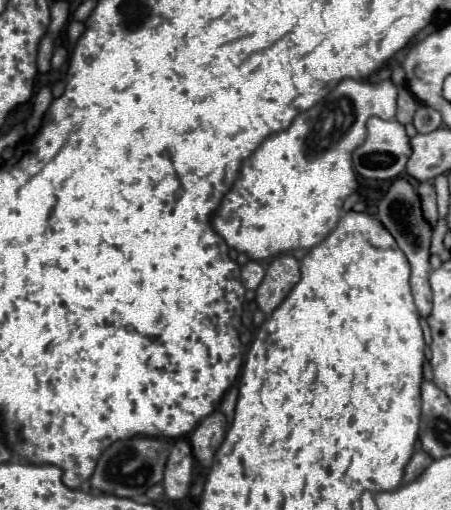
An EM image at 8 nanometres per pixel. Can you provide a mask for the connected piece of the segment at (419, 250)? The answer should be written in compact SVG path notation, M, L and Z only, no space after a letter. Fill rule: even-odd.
M397 178L381 194L381 198L379 198L379 202L375 206L377 206L377 216L379 216L381 226L395 238L397 246L403 250L403 254L409 260L409 266L411 266L411 288L413 288L413 296L415 296L415 306L417 306L417 310L419 310L421 316L427 316L429 314L429 306L431 306L429 246L431 246L433 228L431 228L431 224L423 216L421 198L419 198L417 190L405 178Z

